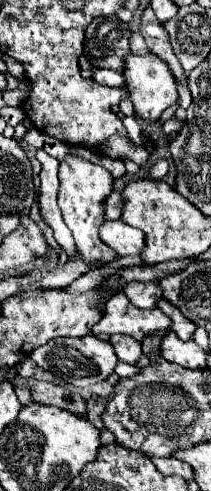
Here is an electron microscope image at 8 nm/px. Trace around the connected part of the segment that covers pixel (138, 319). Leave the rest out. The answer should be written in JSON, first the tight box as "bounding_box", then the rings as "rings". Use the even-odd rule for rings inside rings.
{"bounding_box":[92,291,170,341],"rings":[[[120,291],[112,295],[106,303],[106,313],[100,323],[94,325],[92,335],[130,335],[142,341],[152,331],[166,331],[170,329],[170,317],[166,317],[158,307],[154,309],[138,309],[134,307],[128,297]]]}

